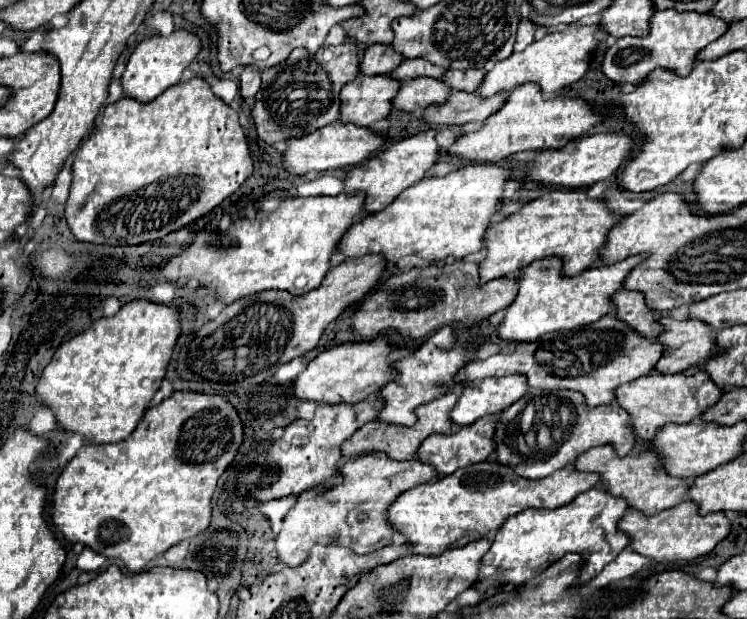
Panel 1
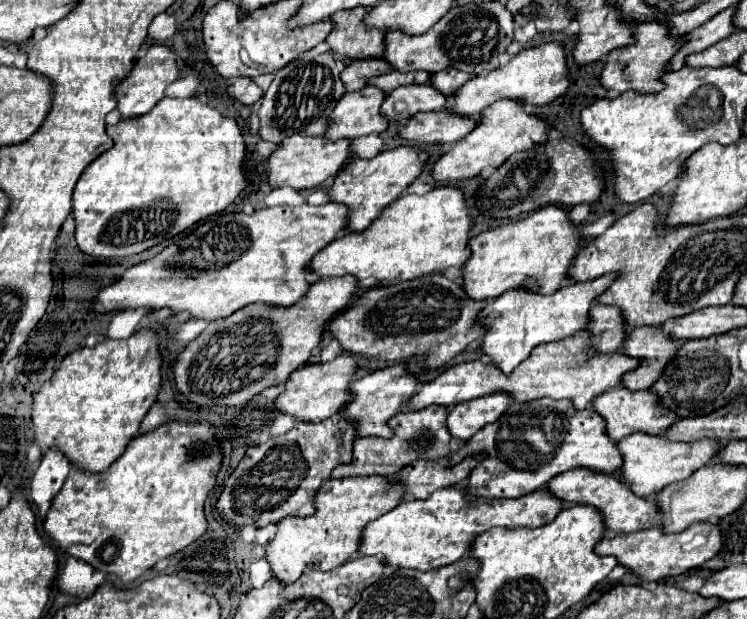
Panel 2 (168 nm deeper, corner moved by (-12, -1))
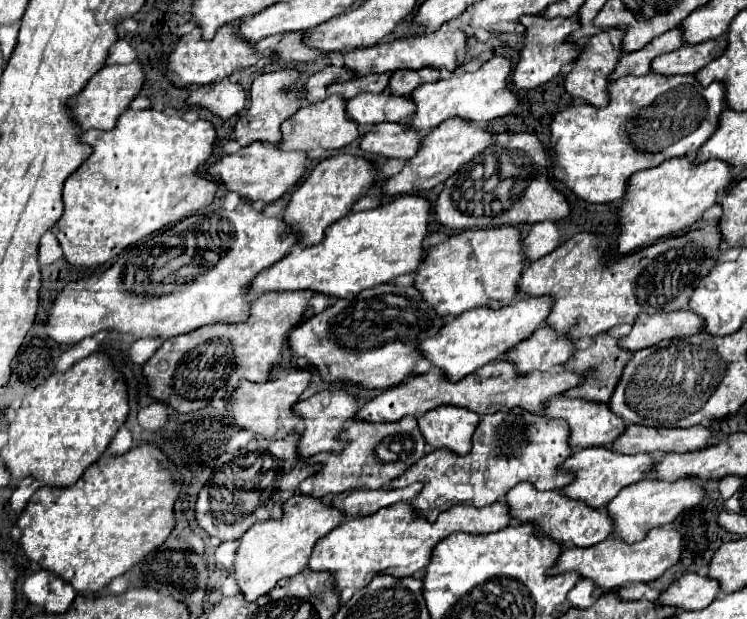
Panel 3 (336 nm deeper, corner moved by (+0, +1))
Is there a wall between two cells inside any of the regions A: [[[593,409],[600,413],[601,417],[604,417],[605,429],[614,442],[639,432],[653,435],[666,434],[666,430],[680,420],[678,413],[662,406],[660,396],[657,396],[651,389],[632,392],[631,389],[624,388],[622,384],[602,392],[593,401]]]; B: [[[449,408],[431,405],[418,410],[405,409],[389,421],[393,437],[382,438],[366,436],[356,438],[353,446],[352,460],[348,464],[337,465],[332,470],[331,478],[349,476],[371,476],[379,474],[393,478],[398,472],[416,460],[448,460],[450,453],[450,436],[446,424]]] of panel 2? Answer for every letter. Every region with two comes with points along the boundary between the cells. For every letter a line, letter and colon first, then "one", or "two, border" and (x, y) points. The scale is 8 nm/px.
A: one
B: one

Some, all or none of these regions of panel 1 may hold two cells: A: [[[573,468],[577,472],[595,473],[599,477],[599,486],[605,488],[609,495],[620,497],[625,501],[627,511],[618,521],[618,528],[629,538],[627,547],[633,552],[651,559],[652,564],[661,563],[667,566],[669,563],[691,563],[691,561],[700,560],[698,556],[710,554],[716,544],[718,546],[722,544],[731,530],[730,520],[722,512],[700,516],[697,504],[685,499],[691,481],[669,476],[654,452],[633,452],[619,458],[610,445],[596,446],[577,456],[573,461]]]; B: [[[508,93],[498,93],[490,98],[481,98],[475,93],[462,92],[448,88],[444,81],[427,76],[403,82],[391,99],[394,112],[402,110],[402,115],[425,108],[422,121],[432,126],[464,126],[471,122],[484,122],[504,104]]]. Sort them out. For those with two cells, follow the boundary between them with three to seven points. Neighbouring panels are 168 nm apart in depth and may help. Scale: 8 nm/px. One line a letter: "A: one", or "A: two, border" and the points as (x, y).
A: two, border (684, 498), (675, 505), (662, 509), (653, 515), (644, 515), (637, 510), (627, 509)
B: two, border (450, 89), (441, 102), (431, 103), (425, 109)

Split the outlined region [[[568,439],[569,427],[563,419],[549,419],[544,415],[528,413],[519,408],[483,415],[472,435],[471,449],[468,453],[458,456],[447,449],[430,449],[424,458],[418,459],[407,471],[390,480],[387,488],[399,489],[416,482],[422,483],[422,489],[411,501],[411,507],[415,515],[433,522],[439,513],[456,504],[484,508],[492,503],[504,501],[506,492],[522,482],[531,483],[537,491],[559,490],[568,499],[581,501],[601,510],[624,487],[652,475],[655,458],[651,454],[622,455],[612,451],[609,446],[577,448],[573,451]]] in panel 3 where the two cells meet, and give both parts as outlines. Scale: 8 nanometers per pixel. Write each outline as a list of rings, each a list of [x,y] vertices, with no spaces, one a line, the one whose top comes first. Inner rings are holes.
[[[515,408],[499,413],[483,415],[471,438],[471,449],[465,455],[453,455],[447,449],[430,449],[424,458],[408,467],[397,478],[390,480],[387,488],[399,489],[413,483],[422,483],[420,493],[411,501],[415,515],[433,522],[439,513],[456,504],[484,508],[492,503],[504,501],[506,492],[516,484],[531,483],[537,491],[555,491],[564,489],[572,482],[573,476],[559,468],[559,465],[573,453],[569,442],[569,427],[563,419],[549,419],[541,414],[528,413]]]
[[[609,446],[577,448],[568,459],[559,465],[561,470],[573,476],[572,482],[560,492],[568,499],[584,502],[594,509],[601,510],[624,487],[652,475],[654,462],[655,458],[651,454],[622,455],[612,451]]]

